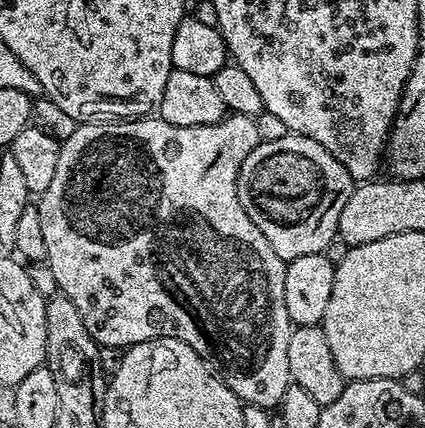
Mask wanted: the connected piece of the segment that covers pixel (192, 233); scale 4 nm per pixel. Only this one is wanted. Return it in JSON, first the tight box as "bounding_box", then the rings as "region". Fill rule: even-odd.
{"bounding_box":[38,114,294,409],"region":[[[228,114],[225,115],[224,119],[213,124],[207,124],[206,126],[174,126],[170,122],[159,118],[133,118],[119,122],[80,124],[73,128],[76,129],[74,129],[68,137],[63,137],[60,153],[58,154],[58,167],[54,169],[54,179],[51,180],[50,186],[46,186],[46,190],[39,193],[38,196],[38,207],[40,209],[40,217],[42,218],[42,239],[46,241],[44,260],[52,271],[50,277],[51,283],[54,282],[60,287],[57,288],[59,295],[70,298],[70,302],[74,302],[74,307],[78,309],[78,314],[82,314],[82,322],[86,322],[86,330],[89,336],[96,341],[97,345],[103,346],[105,349],[108,347],[127,350],[134,347],[135,344],[141,344],[147,340],[157,340],[159,336],[169,336],[175,340],[181,340],[182,342],[186,342],[186,346],[193,348],[201,358],[208,361],[209,365],[218,373],[220,379],[224,381],[225,386],[227,386],[241,402],[244,404],[253,404],[259,408],[275,409],[280,403],[282,394],[286,394],[289,384],[292,383],[290,361],[286,354],[286,349],[290,346],[290,334],[292,333],[294,325],[292,319],[286,314],[286,298],[284,297],[285,261],[280,260],[278,254],[274,254],[274,246],[270,246],[270,242],[266,242],[262,230],[258,230],[258,226],[254,226],[254,222],[250,222],[250,214],[246,214],[246,210],[238,198],[238,178],[240,177],[242,162],[246,162],[250,150],[257,148],[261,142],[255,119],[251,116]]]}

